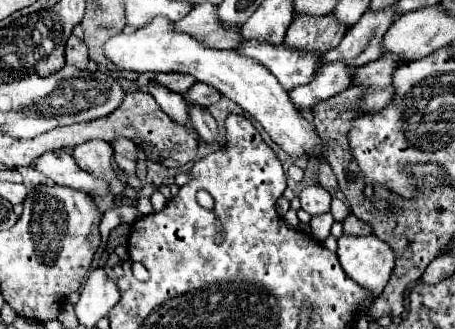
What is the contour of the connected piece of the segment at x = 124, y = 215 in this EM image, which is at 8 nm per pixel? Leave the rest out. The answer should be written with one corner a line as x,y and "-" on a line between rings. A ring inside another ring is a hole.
114,206
110,210
104,212
102,222
100,222
100,236
102,236
102,248
106,248
110,230
116,228
122,222
134,222
138,218
138,210
136,206

